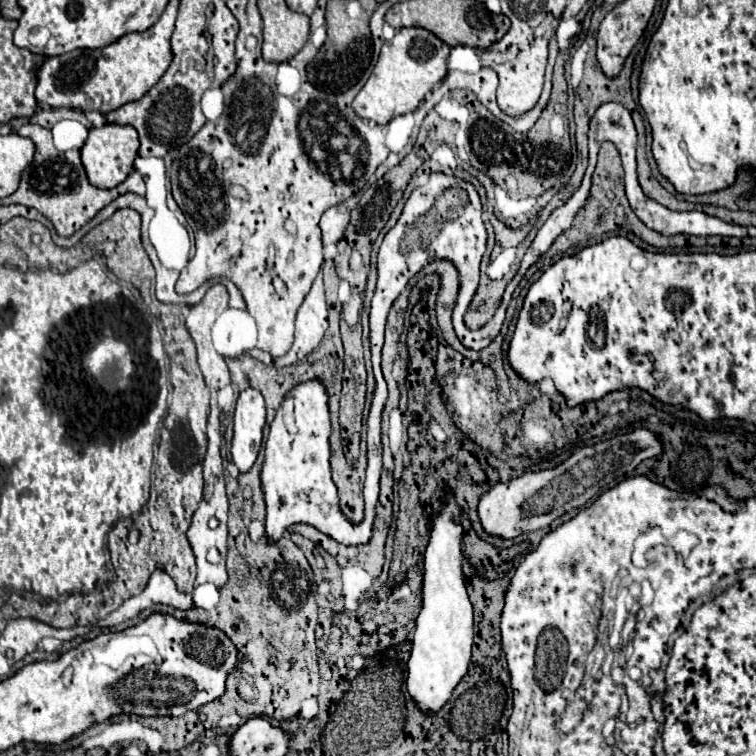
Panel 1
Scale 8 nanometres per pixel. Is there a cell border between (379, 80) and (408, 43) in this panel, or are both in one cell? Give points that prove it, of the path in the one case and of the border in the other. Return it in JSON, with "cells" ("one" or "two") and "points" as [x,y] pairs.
{"cells":"one","points":[[395,64]]}

